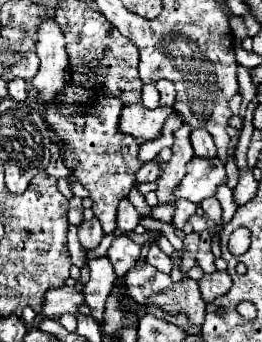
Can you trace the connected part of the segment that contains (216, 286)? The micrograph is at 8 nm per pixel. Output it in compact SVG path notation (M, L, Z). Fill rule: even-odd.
M214 271L210 275L202 275L202 279L198 281L200 285L200 293L202 293L202 299L206 303L214 301L216 297L222 297L224 293L230 291L232 287L232 279L226 271Z

